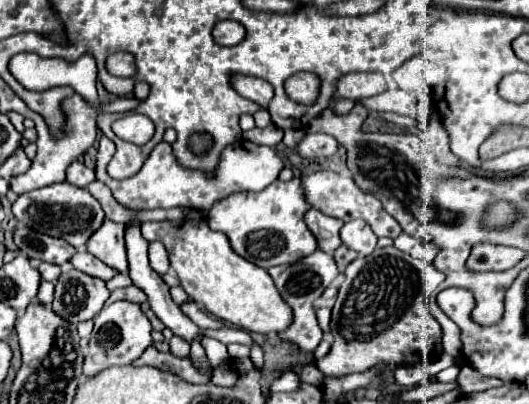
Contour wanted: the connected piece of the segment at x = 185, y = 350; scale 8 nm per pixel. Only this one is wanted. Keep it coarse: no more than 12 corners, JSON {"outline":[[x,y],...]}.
{"outline":[[172,336],[170,354],[186,358],[190,346],[184,340]]}

